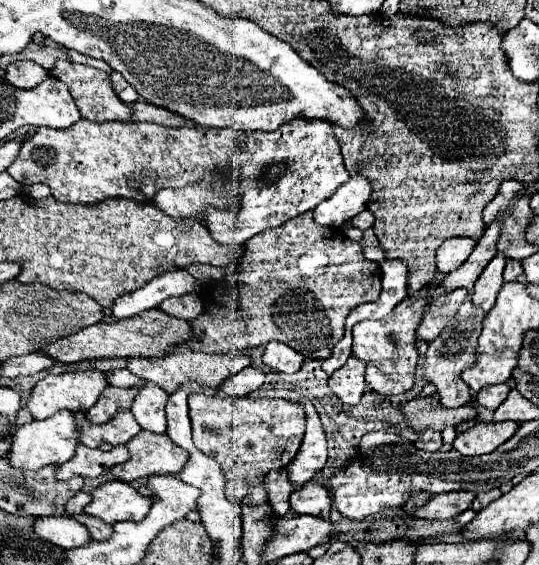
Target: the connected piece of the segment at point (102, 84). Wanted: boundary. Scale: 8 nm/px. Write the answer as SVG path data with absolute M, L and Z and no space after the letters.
M60 60L60 62L56 62L56 66L52 68L52 76L56 76L58 80L62 80L62 82L68 86L70 94L72 94L74 100L76 100L76 106L78 106L82 118L88 118L88 120L92 120L92 122L102 124L102 122L112 122L112 120L126 122L128 116L132 114L132 106L124 104L124 102L116 96L112 84L110 84L110 74L104 72L104 70L92 68L92 66L88 66L88 64L76 64L76 62L70 62L70 60Z

